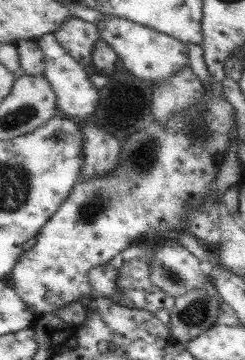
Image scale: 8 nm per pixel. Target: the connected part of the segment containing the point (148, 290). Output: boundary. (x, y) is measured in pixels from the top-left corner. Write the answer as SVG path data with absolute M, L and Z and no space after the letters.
M150 245L130 246L124 251L120 251L114 259L110 259L108 264L116 268L118 276L118 288L122 289L122 295L118 295L114 302L130 309L145 309L155 314L159 309L170 310L175 305L175 298L160 290L158 286L152 284L150 279L150 261L154 255L154 248Z

